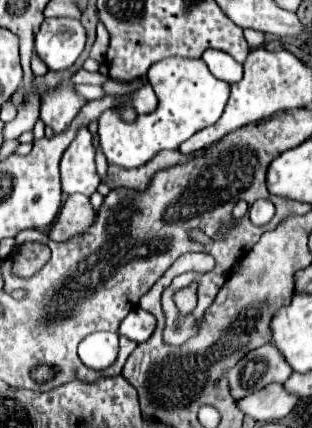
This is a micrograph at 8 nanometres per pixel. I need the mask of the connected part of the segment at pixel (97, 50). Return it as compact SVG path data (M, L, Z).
M98 24L98 38L94 42L94 46L90 50L90 58L97 61L104 60L108 49L108 32L106 28L102 28L102 24Z

